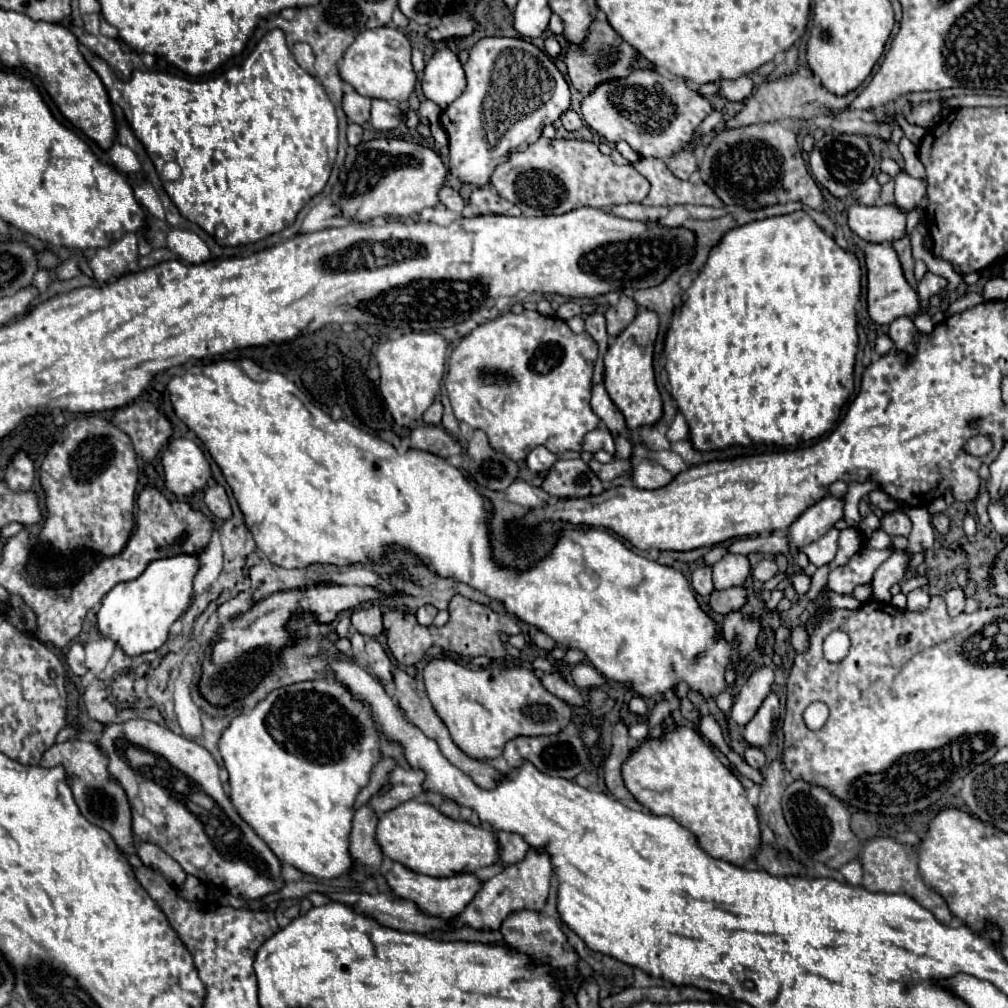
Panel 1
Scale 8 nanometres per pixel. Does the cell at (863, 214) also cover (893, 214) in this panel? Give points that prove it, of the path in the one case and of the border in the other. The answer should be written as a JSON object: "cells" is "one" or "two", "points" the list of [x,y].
{"cells":"one","points":[[878,217]]}

